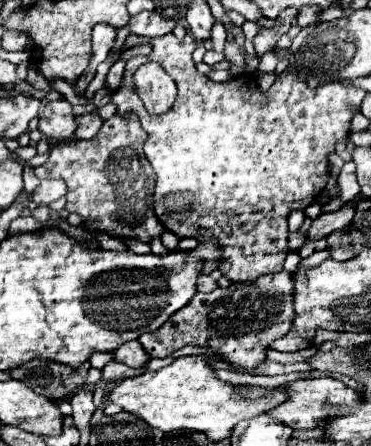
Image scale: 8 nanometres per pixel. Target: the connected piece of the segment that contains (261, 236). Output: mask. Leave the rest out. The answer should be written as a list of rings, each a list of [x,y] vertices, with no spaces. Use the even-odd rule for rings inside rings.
[[[167,34],[167,36],[161,36],[161,38],[153,38],[151,40],[153,44],[153,52],[151,56],[135,56],[131,60],[127,60],[127,68],[125,68],[125,76],[123,76],[123,86],[113,94],[113,104],[117,104],[117,114],[129,114],[131,110],[135,110],[139,114],[139,120],[141,120],[141,126],[147,130],[149,138],[145,142],[145,156],[147,160],[151,162],[153,170],[157,172],[157,186],[155,186],[155,212],[157,212],[157,218],[163,222],[163,226],[167,230],[171,230],[173,234],[179,234],[179,238],[187,238],[187,236],[195,236],[199,242],[207,242],[215,236],[215,240],[219,242],[219,246],[223,248],[223,254],[221,254],[221,260],[219,262],[219,270],[223,272],[223,276],[227,276],[231,282],[253,282],[255,278],[263,276],[263,274],[271,274],[271,272],[281,272],[283,270],[283,262],[285,262],[285,256],[287,256],[287,236],[289,236],[289,228],[287,228],[287,216],[289,212],[293,210],[305,210],[309,204],[313,204],[319,194],[325,190],[327,186],[327,156],[331,152],[335,152],[335,144],[343,138],[349,136],[349,130],[351,130],[351,118],[353,118],[353,110],[349,108],[349,100],[351,100],[351,92],[353,86],[343,86],[339,82],[327,82],[327,84],[321,84],[315,88],[309,88],[299,76],[297,76],[297,70],[295,66],[289,66],[283,74],[277,76],[275,84],[267,90],[267,92],[261,92],[259,86],[257,86],[257,80],[255,76],[251,74],[241,74],[229,82],[211,82],[207,76],[199,74],[197,68],[195,68],[195,62],[191,60],[191,54],[197,46],[195,38],[191,38],[189,34],[185,38],[177,38],[175,34]],[[151,58],[177,58],[177,75],[174,74],[177,88],[179,88],[179,94],[177,94],[177,100],[175,104],[171,106],[171,110],[167,110],[165,114],[161,116],[153,116],[153,114],[147,114],[147,110],[143,110],[143,104],[139,100],[139,96],[135,94],[135,86],[133,86],[133,72],[139,68],[139,64],[147,64],[151,62]]]

